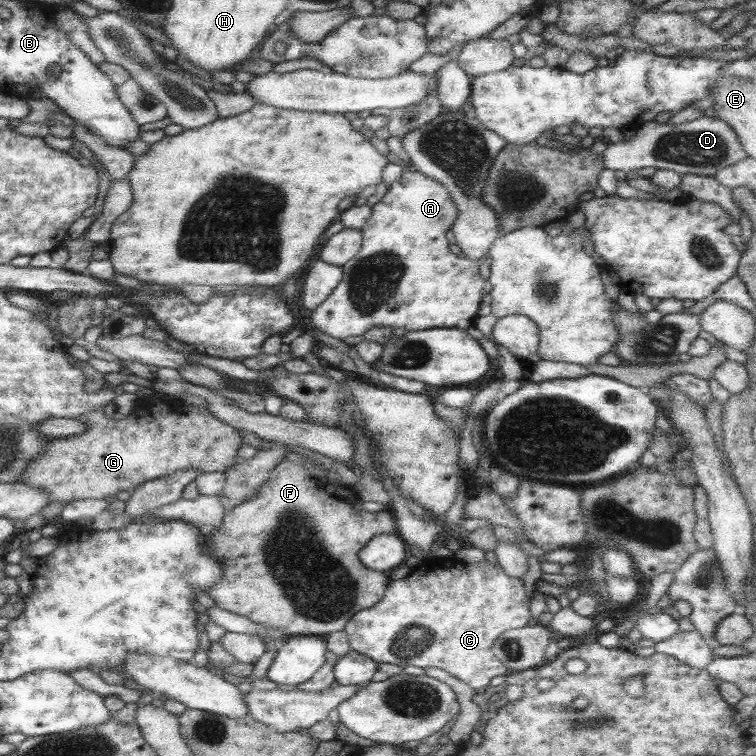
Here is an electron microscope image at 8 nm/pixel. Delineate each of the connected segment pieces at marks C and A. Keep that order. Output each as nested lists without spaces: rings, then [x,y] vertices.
[[[432,556],[428,559],[423,558],[419,561],[412,572],[409,573],[409,576],[402,578],[401,580],[389,580],[379,602],[376,602],[367,609],[358,610],[355,614],[352,614],[351,618],[344,624],[343,631],[346,634],[346,639],[348,640],[351,651],[363,654],[363,656],[366,656],[366,658],[373,660],[373,662],[377,664],[394,664],[402,669],[405,666],[414,666],[422,669],[438,668],[439,670],[443,670],[443,672],[447,672],[447,674],[450,674],[453,678],[459,680],[459,682],[467,683],[474,692],[476,692],[476,689],[488,686],[487,683],[491,678],[509,674],[507,667],[501,664],[498,659],[495,659],[490,648],[493,644],[493,640],[495,640],[504,630],[521,628],[523,625],[527,624],[527,621],[531,618],[528,602],[529,597],[525,593],[523,581],[518,578],[508,577],[496,564],[484,560],[470,565],[455,560],[454,558],[437,558],[437,556]]]
[[[402,170],[401,176],[388,186],[387,192],[381,197],[381,199],[370,207],[369,216],[365,219],[363,226],[360,231],[362,234],[362,241],[357,251],[357,254],[344,262],[341,266],[342,277],[341,280],[335,285],[335,288],[327,295],[327,298],[323,299],[312,311],[310,316],[311,324],[314,329],[331,336],[331,338],[347,338],[347,336],[359,336],[364,332],[367,332],[370,328],[387,326],[393,328],[403,328],[406,331],[418,331],[427,329],[461,329],[466,330],[473,326],[473,322],[477,317],[477,311],[481,304],[481,298],[484,296],[483,284],[485,280],[479,275],[479,269],[477,268],[480,261],[471,259],[465,259],[463,256],[453,254],[449,250],[449,244],[447,238],[445,238],[445,232],[451,228],[451,225],[456,221],[457,209],[453,204],[447,188],[443,188],[443,184],[431,180],[431,178],[425,178],[424,174],[418,173],[417,171]]]

